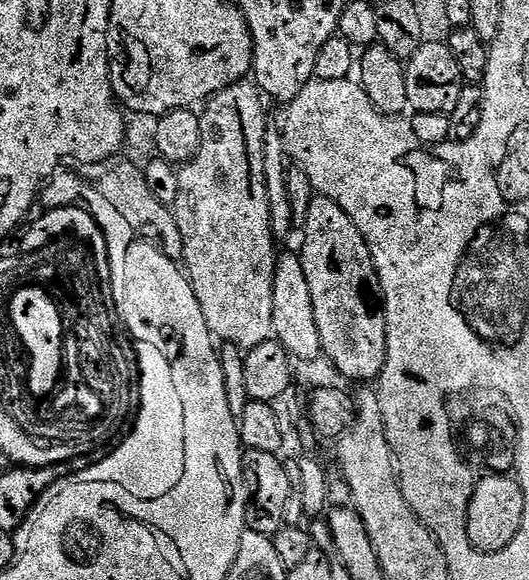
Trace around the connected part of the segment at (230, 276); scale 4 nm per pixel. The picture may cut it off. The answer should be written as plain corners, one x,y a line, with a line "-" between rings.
251,83
230,85
206,102
207,117
205,113
205,123
201,127
201,147
193,160
178,170
180,191
173,204
177,227
181,227
185,272
191,278
197,303
201,303
205,323
220,342
240,345
243,351
253,349
273,337
273,275
277,240
271,230
263,162
263,148
269,126
263,104
264,98

